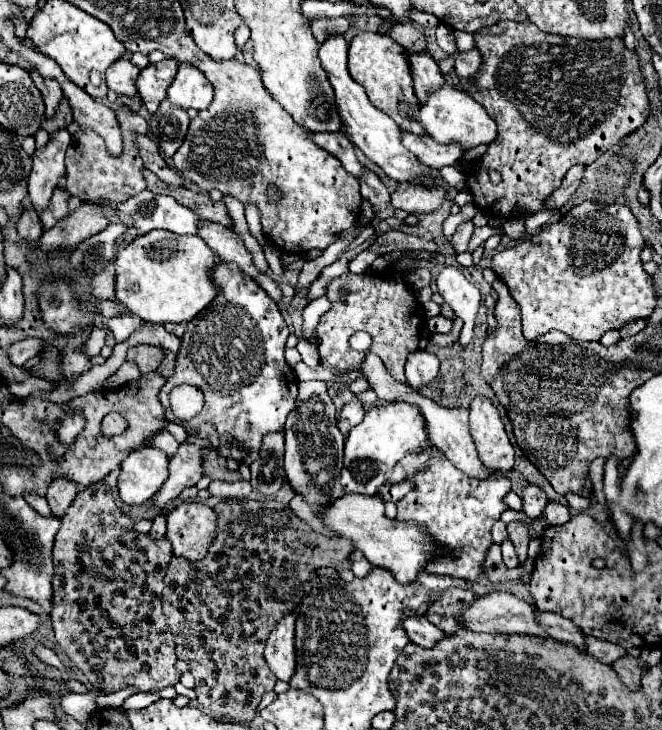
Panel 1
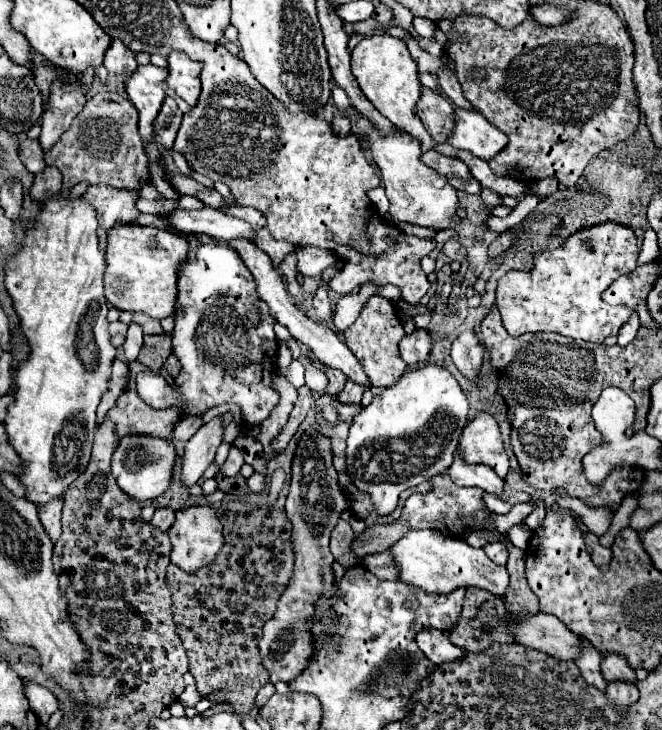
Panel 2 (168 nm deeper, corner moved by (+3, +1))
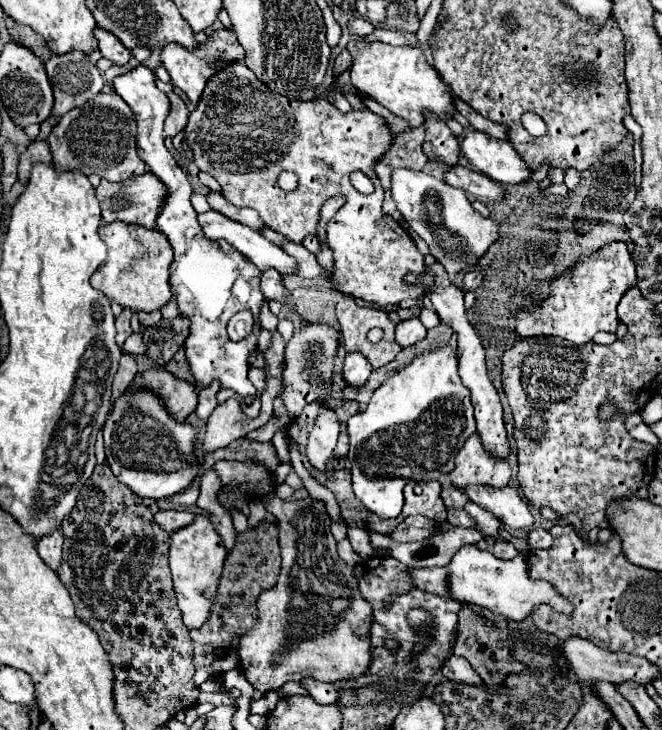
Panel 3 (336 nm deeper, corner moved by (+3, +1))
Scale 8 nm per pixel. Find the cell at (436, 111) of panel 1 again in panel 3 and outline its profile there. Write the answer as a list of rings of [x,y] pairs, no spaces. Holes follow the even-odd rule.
[[[469,130],[461,140],[461,152],[471,166],[495,182],[523,184],[531,176],[531,168],[517,156],[509,140]]]

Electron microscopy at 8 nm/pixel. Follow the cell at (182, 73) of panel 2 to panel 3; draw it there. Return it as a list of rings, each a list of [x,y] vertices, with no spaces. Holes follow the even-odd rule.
[[[231,30],[213,32],[211,38],[197,48],[197,52],[189,52],[187,48],[181,48],[181,44],[167,44],[161,52],[161,62],[171,76],[171,84],[181,88],[187,94],[187,98],[191,100],[191,104],[199,102],[199,96],[201,96],[209,76],[213,76],[213,72],[217,72],[217,68],[223,68],[223,64],[229,64],[233,60],[243,60],[243,58],[245,58],[245,52],[243,52],[241,44],[237,44],[237,38],[233,36]]]

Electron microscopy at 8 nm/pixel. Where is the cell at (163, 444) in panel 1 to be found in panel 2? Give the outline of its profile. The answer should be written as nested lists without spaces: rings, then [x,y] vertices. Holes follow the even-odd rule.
[[[187,416],[183,418],[175,430],[173,430],[173,440],[189,440],[199,428],[203,426],[203,416]]]

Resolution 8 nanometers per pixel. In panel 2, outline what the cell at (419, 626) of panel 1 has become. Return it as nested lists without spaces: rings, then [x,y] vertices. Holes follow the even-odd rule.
[[[423,630],[417,634],[417,646],[423,650],[423,654],[435,664],[445,664],[449,660],[461,660],[461,656],[465,656],[465,652],[461,648],[457,648],[445,632],[431,632],[431,630]]]

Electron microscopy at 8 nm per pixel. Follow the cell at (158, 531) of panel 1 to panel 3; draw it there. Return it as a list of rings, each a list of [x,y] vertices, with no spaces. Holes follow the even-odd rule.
[[[159,510],[155,514],[155,522],[167,532],[175,532],[177,528],[183,528],[185,524],[193,522],[193,514],[191,512],[183,512],[183,510]]]

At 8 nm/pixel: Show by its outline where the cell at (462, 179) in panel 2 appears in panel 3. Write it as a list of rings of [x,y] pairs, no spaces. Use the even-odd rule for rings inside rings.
[[[451,166],[443,172],[443,182],[449,186],[457,186],[465,190],[467,194],[473,194],[477,198],[489,198],[489,200],[503,200],[503,188],[501,184],[489,180],[485,174],[467,168],[467,166]]]

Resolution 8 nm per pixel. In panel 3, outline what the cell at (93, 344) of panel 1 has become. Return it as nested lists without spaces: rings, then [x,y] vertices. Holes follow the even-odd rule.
[[[123,310],[123,314],[115,320],[115,324],[117,324],[117,344],[123,346],[127,336],[133,332],[131,330],[131,310]]]

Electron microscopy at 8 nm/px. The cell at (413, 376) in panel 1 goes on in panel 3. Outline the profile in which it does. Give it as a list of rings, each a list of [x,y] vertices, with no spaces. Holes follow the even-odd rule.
[[[411,318],[411,320],[403,320],[397,324],[397,344],[401,348],[409,348],[413,344],[417,344],[419,340],[423,340],[427,336],[427,328],[421,324],[421,320]]]

